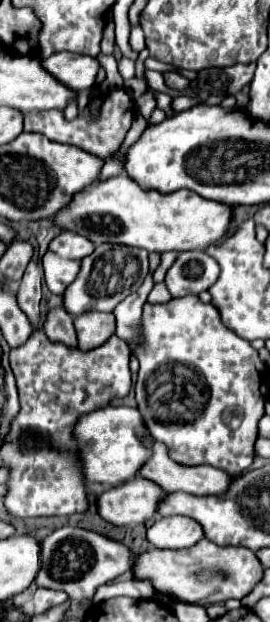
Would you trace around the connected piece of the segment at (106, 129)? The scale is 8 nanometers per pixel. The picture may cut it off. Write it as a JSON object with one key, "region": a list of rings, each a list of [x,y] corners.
{"region":[[[121,89],[121,91],[113,91],[105,97],[105,103],[101,107],[101,117],[97,123],[89,123],[87,111],[83,111],[83,115],[79,115],[75,121],[65,121],[61,111],[41,111],[41,113],[25,115],[25,131],[43,133],[51,141],[69,143],[69,145],[75,145],[87,153],[101,157],[101,159],[109,159],[111,155],[115,155],[119,151],[119,147],[131,127],[133,115],[135,115],[135,101],[127,95],[125,89]]]}

